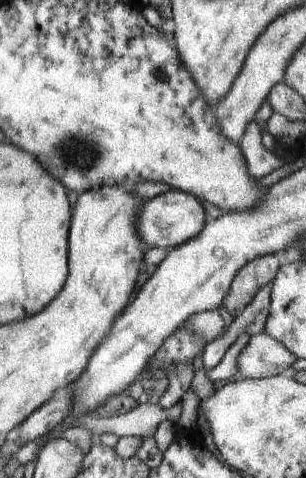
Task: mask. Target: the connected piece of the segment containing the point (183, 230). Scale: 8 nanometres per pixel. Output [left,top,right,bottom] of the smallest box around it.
[136,189,209,250]

